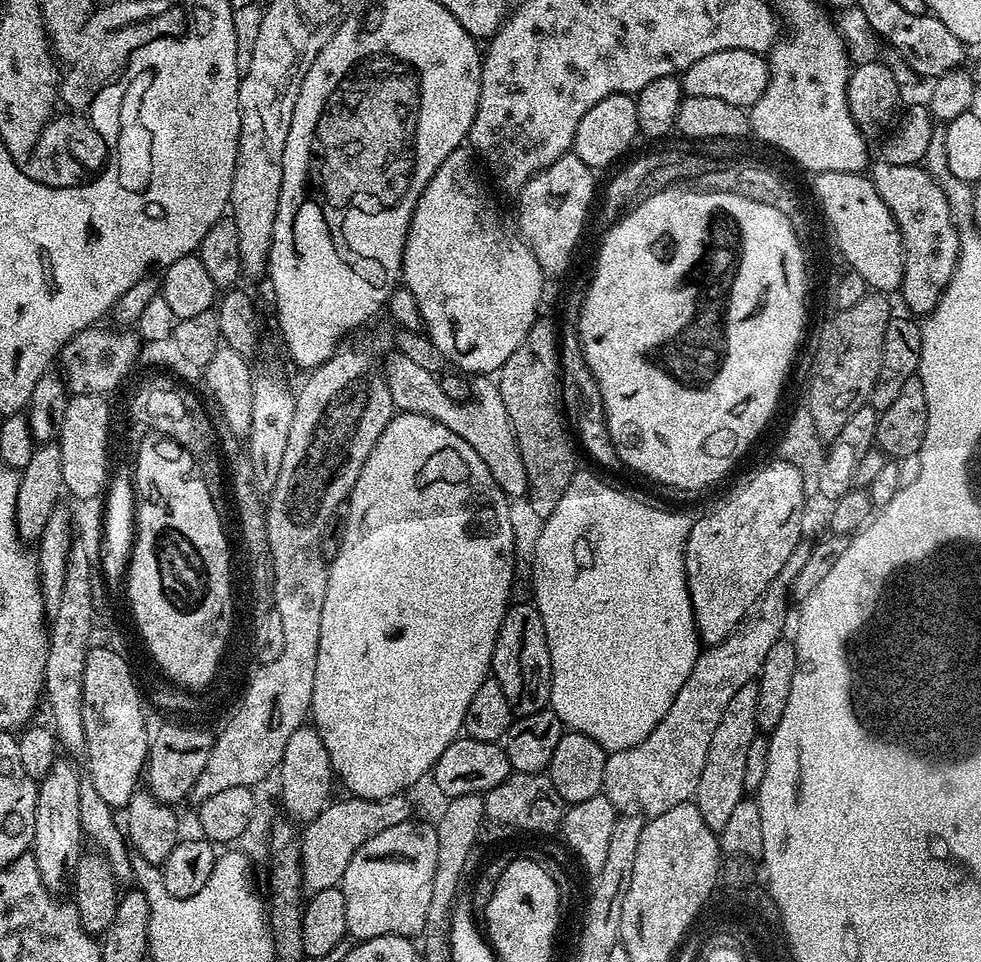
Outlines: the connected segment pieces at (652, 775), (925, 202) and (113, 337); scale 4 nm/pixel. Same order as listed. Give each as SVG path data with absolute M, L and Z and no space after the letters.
M797 546L790 554L780 577L764 592L756 607L748 611L744 621L722 641L705 647L690 670L690 678L682 682L678 698L666 710L666 718L650 730L650 734L638 746L611 753L605 762L602 795L618 810L639 810L645 817L666 814L673 806L687 804L696 795L698 778L702 778L702 766L706 766L706 750L710 750L710 738L726 711L730 698L742 686L753 683L760 675L762 662L770 646L781 639L784 619L788 616L789 585L806 566L809 549Z
M880 158L871 165L870 179L902 234L904 273L898 296L904 299L909 313L923 318L938 306L960 257L960 229L950 210L950 202L939 180L920 164L896 166Z
M93 326L78 333L61 350L58 357L58 364L64 367L63 382L72 396L109 394L108 392L114 391L131 374L132 367L135 366L136 359L140 356L141 341L131 331L99 332L98 329L99 327Z

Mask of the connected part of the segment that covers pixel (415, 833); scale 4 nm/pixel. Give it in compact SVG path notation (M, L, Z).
M416 823L390 826L390 830L382 830L382 834L374 834L357 850L354 858L350 858L350 866L346 866L346 874L341 878L338 887L344 891L346 898L346 926L348 936L353 941L359 942L383 936L416 938L416 935L419 937L423 933L433 893L438 834L431 823Z

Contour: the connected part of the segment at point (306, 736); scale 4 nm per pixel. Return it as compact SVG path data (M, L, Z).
M305 726L294 730L294 734L290 734L290 742L286 742L286 754L282 754L280 759L279 776L280 798L284 802L285 810L293 816L289 816L293 821L307 822L318 818L318 814L322 814L322 810L326 810L328 805L332 803L334 799L334 793L332 793L334 773L332 771L332 763L330 762L330 754L326 754L326 746L322 742L322 738L316 733L315 727Z

